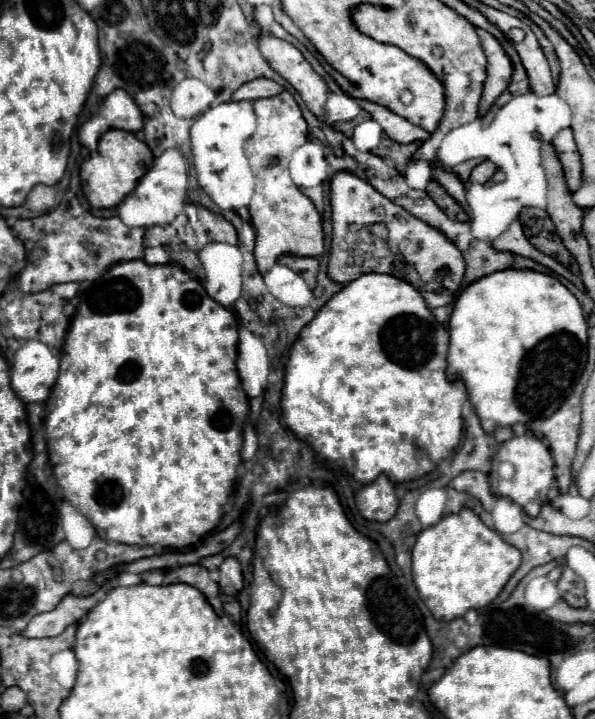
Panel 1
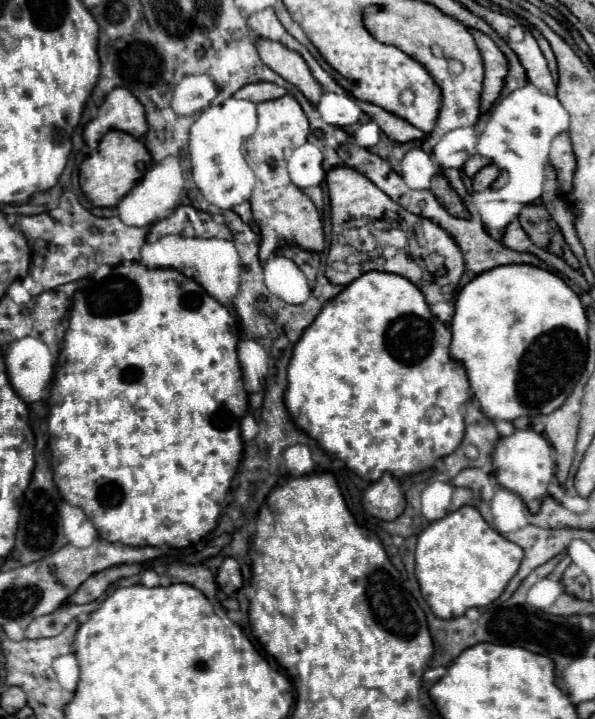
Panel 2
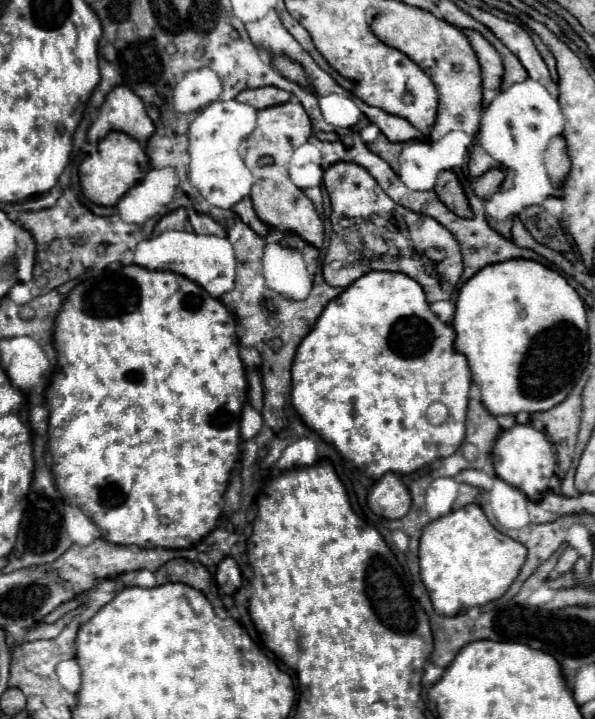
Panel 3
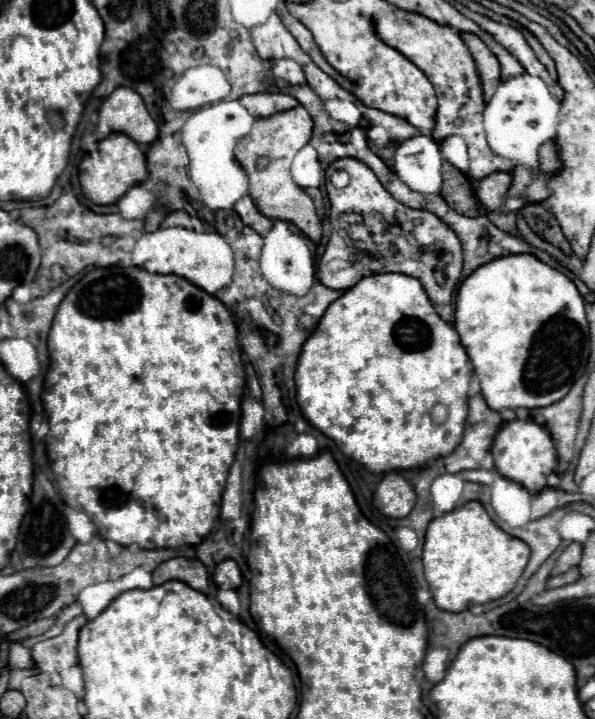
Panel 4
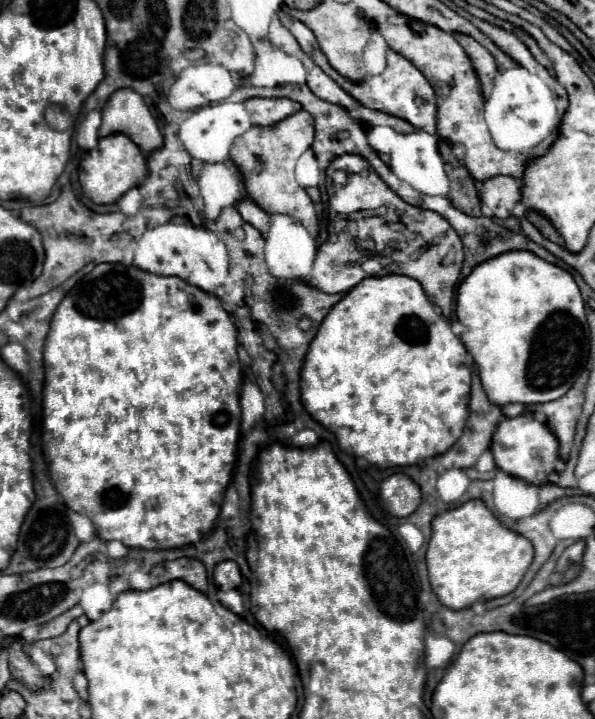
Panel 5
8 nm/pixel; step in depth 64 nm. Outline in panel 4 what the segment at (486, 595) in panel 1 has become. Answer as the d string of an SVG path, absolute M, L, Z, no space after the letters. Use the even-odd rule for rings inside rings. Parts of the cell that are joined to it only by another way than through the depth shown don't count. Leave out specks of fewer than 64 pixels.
M468 502L434 518L426 528L422 548L426 582L436 606L446 612L462 612L474 604L486 604L506 596L524 572L528 558L528 544L500 530L480 502Z

